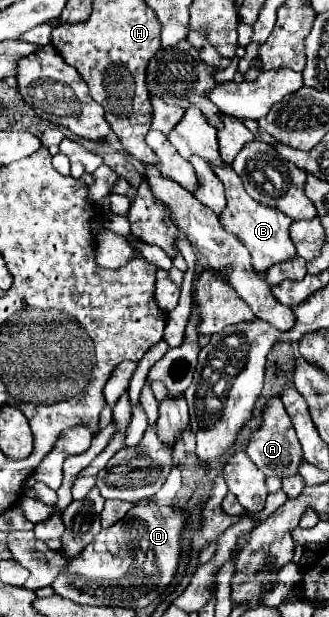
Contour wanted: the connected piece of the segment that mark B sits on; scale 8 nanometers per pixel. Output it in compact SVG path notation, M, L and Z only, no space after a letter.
M214 167L212 171L224 183L226 199L228 199L228 207L226 207L224 215L220 215L220 223L224 225L224 229L228 233L236 235L250 249L254 271L256 273L264 273L266 269L270 269L276 263L294 259L296 257L296 247L294 247L294 243L290 239L292 219L286 213L282 213L280 209L276 209L276 207L266 207L266 205L254 201L246 193L246 189L242 185L242 179L230 167Z

